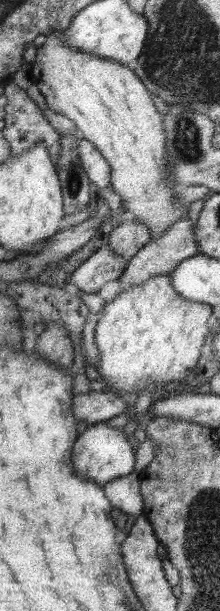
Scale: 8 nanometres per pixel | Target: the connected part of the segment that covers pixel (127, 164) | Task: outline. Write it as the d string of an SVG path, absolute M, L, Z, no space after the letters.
M54 29L47 34L46 40L36 49L34 61L30 69L30 80L36 84L42 95L46 107L70 119L76 126L78 134L84 141L90 142L106 163L110 173L110 186L113 192L120 197L124 213L130 213L133 219L144 223L148 227L148 241L164 235L170 224L176 219L186 218L188 205L179 206L176 193L180 187L175 188L168 176L168 162L164 158L165 133L163 119L153 106L149 90L142 85L141 80L132 70L132 67L103 60L102 57L82 53L70 49L62 43L60 31Z

